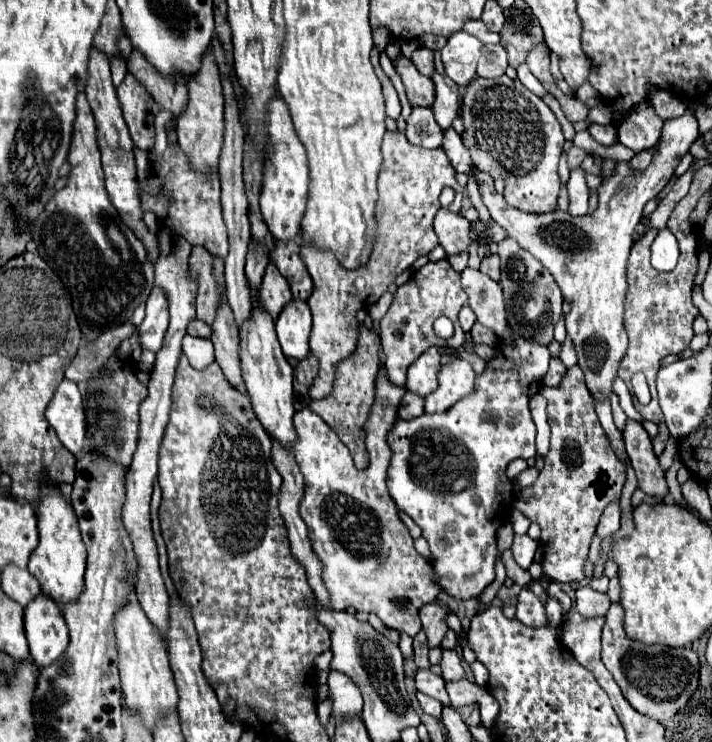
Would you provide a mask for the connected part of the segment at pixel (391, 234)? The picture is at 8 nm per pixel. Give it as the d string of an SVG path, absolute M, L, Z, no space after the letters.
M387 131L381 153L383 167L377 179L377 237L367 265L349 271L341 267L335 255L327 249L313 249L313 245L305 245L305 239L299 233L301 259L313 277L313 293L307 299L313 315L309 345L311 353L319 359L319 373L309 387L311 399L323 399L331 393L337 361L347 359L355 351L359 337L359 323L355 313L361 307L377 303L377 299L389 289L401 271L409 269L417 257L427 255L439 243L437 235L433 233L433 217L441 209L439 195L445 187L455 191L451 211L461 213L461 199L465 189L455 181L455 169L449 165L449 159L441 149L413 147L401 131Z

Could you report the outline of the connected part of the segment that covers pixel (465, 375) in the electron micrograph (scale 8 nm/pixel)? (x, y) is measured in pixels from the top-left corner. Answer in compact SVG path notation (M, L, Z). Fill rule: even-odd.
M453 359L447 365L441 365L441 371L437 375L439 387L425 397L425 411L427 413L443 413L451 405L455 405L459 399L467 397L473 391L475 385L475 371L473 367L463 359Z

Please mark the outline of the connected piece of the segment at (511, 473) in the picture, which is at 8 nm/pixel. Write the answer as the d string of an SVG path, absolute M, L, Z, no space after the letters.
M518 458L512 461L508 465L506 475L507 477L509 477L509 479L515 480L517 476L519 475L519 473L524 471L526 468L528 468L527 461L525 459Z

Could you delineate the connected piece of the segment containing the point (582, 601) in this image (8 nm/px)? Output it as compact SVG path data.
M583 587L575 591L575 609L581 613L581 617L603 617L609 609L611 601L607 595L593 591L591 587Z

